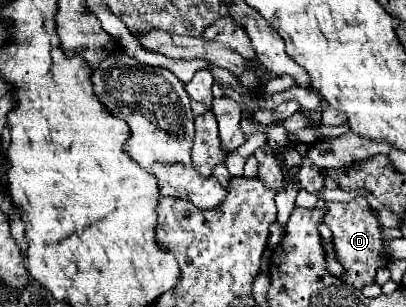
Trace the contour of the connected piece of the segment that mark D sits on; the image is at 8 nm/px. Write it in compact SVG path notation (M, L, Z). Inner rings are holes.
M358 195L356 199L348 203L326 203L328 213L324 217L324 223L334 233L334 251L338 255L338 261L344 265L346 273L340 277L346 283L354 285L356 289L362 289L364 285L374 283L374 271L386 263L388 257L384 257L384 241L378 229L378 221L370 211L368 201L364 195Z

